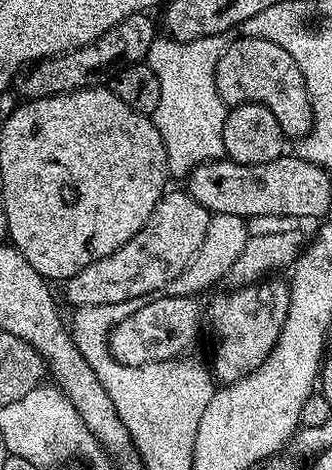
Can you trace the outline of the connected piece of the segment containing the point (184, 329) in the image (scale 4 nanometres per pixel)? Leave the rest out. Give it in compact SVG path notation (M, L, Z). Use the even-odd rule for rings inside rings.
M196 297L170 298L155 300L154 303L131 312L109 333L109 351L119 364L124 366L146 366L148 362L172 362L180 359L193 346L197 329L201 326L201 310L197 307Z

